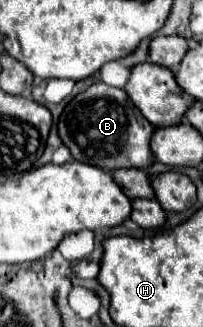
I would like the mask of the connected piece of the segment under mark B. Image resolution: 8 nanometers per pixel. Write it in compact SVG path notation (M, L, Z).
M103 82L91 84L83 94L79 92L65 106L59 116L57 130L75 160L93 164L107 172L131 166L145 168L153 156L149 148L153 126L145 120L145 116L121 88L113 88Z

